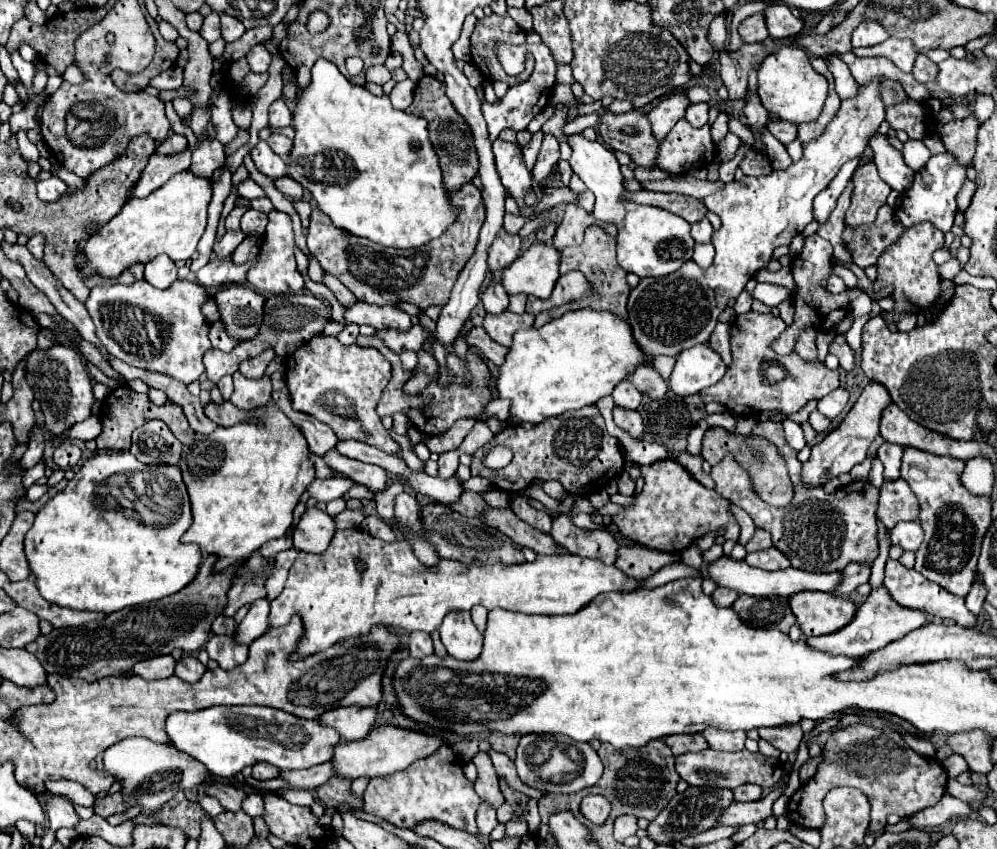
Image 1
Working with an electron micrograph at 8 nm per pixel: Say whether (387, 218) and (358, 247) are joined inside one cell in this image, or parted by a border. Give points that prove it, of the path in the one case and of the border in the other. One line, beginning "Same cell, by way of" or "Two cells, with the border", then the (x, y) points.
Two cells, with the border (320, 209), (329, 217), (335, 227), (388, 248), (404, 250), (421, 248), (421, 245), (429, 244), (432, 240), (436, 240), (439, 237)

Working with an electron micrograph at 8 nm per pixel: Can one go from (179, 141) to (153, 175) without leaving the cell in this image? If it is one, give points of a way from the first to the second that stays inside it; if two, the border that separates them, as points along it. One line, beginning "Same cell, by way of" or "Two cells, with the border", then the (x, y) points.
Two cells, with the border (156, 152), (166, 155), (172, 155), (175, 153), (185, 152), (185, 149), (188, 148)

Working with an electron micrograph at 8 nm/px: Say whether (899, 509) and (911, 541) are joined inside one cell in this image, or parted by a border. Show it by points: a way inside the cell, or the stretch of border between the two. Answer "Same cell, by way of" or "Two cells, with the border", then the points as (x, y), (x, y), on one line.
Two cells, with the border (888, 530), (894, 529), (897, 523), (918, 520)

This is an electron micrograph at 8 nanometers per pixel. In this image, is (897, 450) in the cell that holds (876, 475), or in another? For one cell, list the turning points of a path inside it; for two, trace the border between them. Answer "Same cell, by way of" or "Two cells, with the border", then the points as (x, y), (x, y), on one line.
Two cells, with the border (876, 457), (879, 458), (881, 460), (881, 463), (883, 464), (884, 481)

